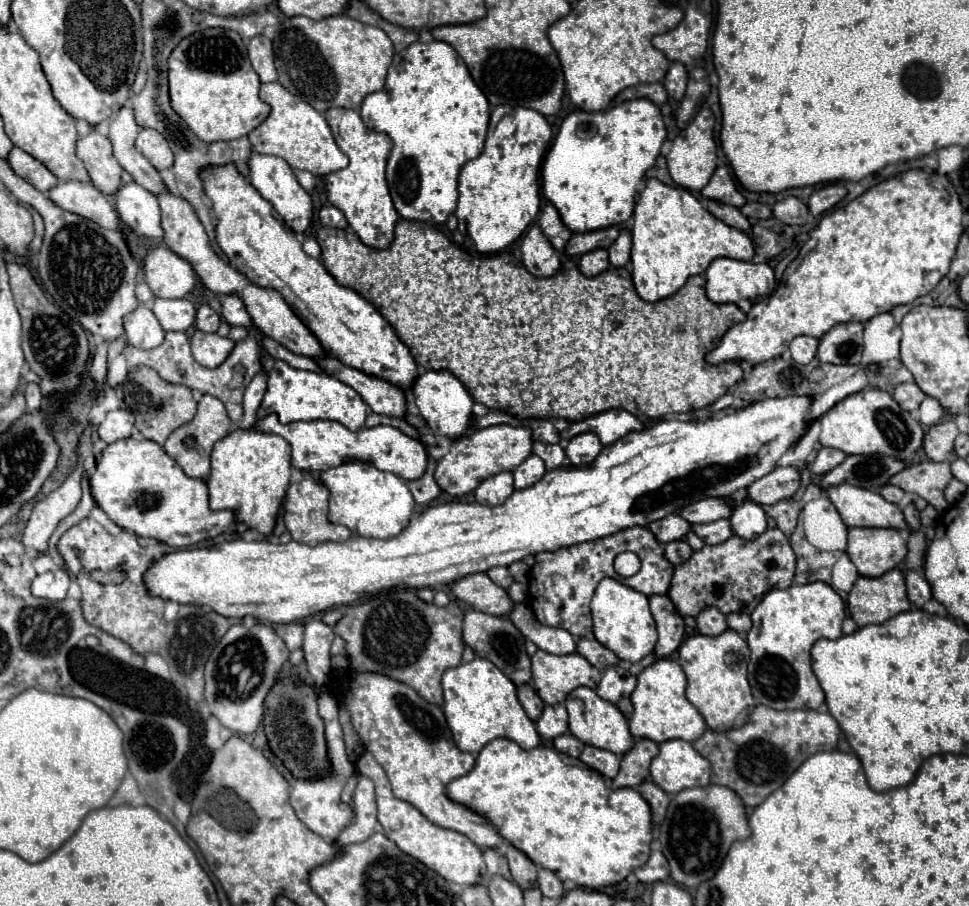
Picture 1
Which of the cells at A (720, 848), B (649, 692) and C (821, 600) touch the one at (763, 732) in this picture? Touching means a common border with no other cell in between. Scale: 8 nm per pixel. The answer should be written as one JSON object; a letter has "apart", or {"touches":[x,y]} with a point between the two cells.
{"A":{"touches":[734,791]},"B":{"touches":[700,736]},"C":{"touches":[786,709]}}

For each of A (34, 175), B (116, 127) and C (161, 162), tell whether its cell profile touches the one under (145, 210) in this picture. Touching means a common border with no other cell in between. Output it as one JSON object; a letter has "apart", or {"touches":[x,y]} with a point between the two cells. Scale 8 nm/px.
{"A":"apart","B":{"touches":[143,187]},"C":"apart"}

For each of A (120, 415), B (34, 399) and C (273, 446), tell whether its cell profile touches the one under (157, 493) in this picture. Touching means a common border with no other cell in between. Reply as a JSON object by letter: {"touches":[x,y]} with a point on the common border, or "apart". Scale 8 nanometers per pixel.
{"A":{"touches":[118,440]},"B":"apart","C":{"touches":[218,509]}}

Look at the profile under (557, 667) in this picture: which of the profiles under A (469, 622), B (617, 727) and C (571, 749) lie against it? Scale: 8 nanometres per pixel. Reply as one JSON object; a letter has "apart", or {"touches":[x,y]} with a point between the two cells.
{"A":{"touches":[530,669]},"B":{"touches":[577,687]},"C":"apart"}

